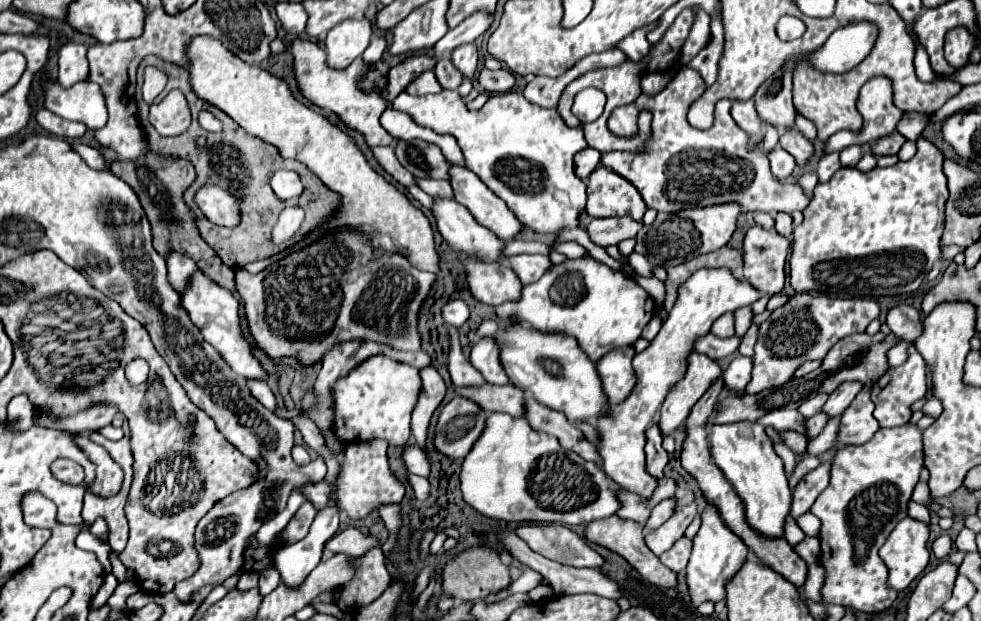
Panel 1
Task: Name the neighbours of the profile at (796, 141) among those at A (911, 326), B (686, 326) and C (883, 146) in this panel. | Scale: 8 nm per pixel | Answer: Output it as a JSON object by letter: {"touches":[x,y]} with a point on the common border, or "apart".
{"A":"apart","B":"apart","C":"apart"}

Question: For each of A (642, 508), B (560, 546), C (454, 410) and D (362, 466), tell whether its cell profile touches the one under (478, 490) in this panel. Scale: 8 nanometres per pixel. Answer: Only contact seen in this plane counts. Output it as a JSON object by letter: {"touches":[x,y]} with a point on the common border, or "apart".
{"A":{"touches":[618,500]},"B":{"touches":[548,523]},"C":{"touches":[479,436]},"D":"apart"}

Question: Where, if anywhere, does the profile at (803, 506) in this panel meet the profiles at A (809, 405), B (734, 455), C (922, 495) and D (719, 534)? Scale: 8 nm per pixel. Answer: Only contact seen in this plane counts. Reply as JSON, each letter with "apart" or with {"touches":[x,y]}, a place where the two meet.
{"A":"apart","B":{"touches":[791,501]},"C":"apart","D":"apart"}

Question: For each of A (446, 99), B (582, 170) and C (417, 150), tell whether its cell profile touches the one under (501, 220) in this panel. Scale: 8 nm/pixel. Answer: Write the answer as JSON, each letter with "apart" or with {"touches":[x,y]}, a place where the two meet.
{"A":{"touches":[495,194]},"B":"apart","C":{"touches":[450,171]}}

